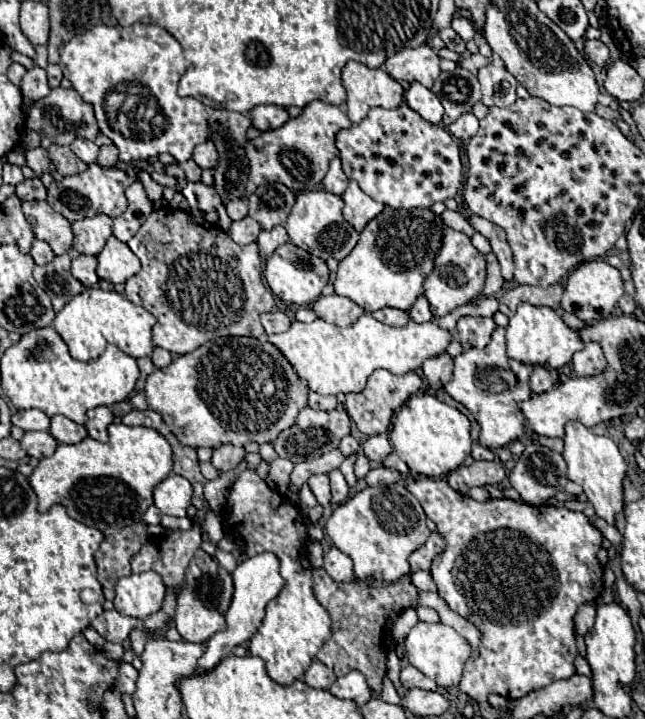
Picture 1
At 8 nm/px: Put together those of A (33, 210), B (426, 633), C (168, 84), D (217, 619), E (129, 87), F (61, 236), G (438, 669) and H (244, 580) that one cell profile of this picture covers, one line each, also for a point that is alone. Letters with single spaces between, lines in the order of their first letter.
A F
B G
C E
D
H

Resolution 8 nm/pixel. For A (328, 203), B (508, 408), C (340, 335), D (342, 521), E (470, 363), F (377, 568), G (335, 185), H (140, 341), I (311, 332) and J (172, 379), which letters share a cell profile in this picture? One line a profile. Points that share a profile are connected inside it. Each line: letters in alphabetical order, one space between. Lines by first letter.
A
B E
C I
D F
G
H
J

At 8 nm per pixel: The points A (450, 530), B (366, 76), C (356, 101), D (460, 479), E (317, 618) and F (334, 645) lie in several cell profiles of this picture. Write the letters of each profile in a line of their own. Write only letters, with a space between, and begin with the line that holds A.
A
B C
D
E
F

